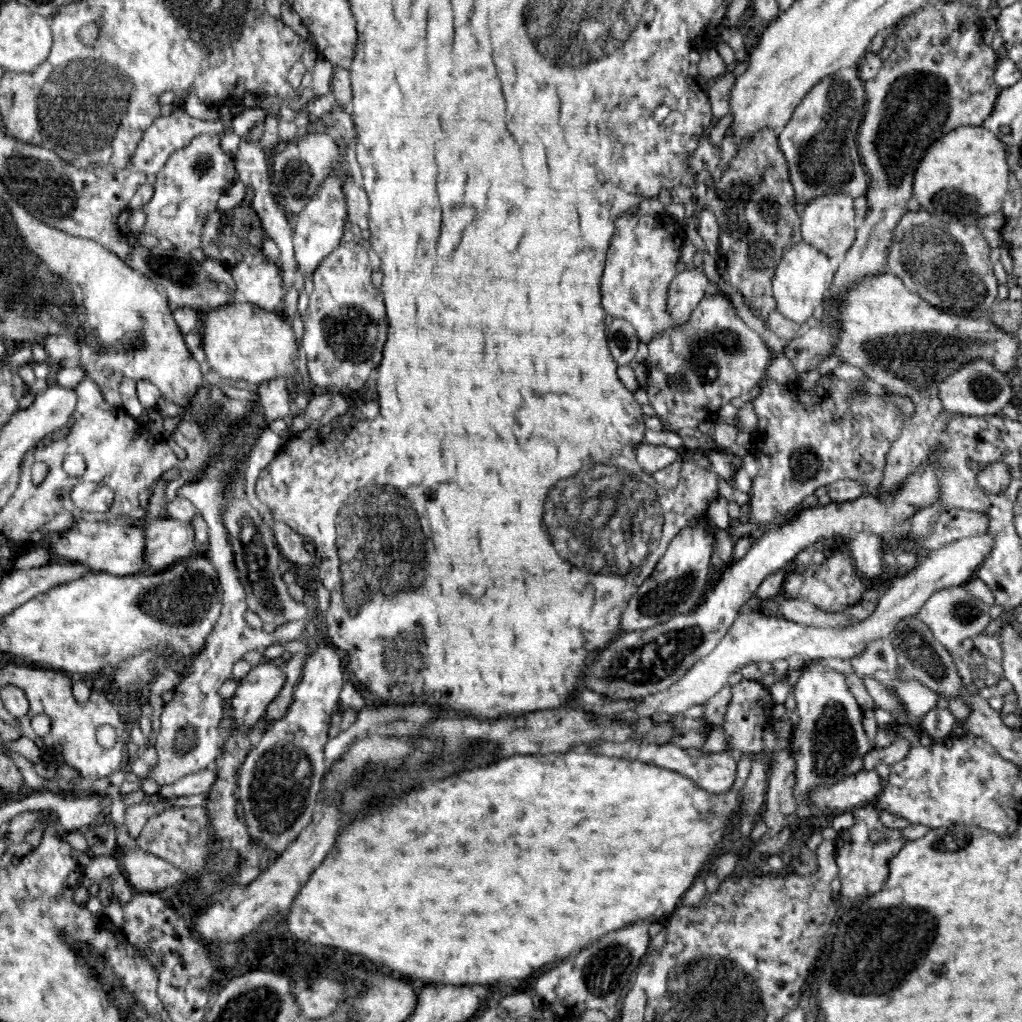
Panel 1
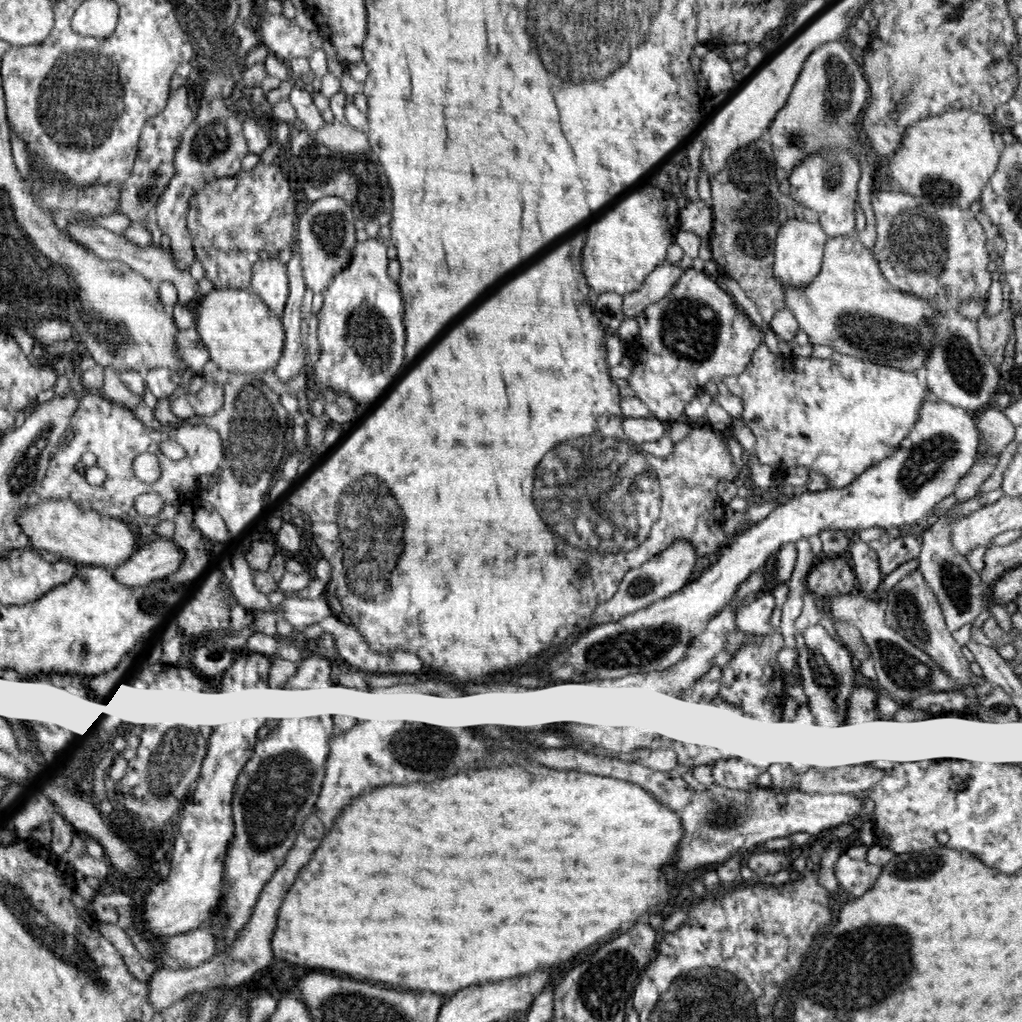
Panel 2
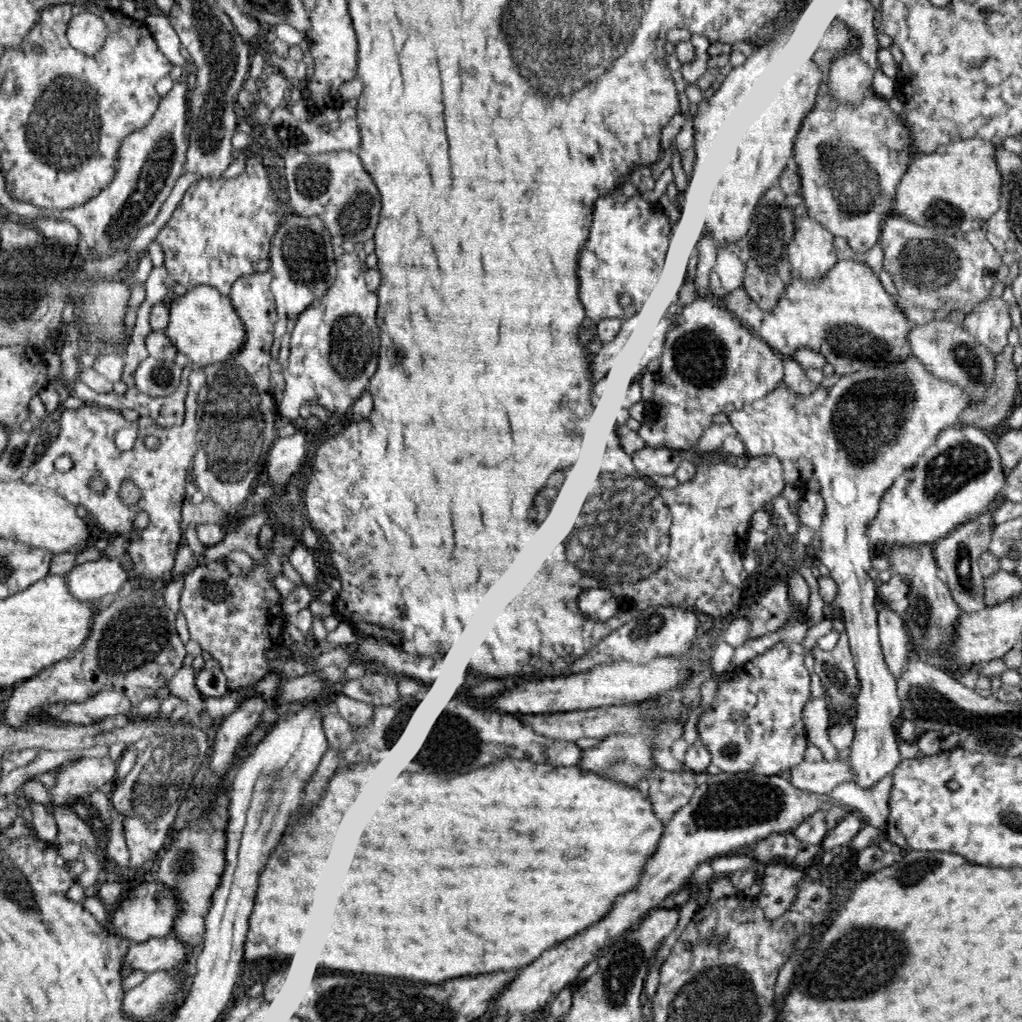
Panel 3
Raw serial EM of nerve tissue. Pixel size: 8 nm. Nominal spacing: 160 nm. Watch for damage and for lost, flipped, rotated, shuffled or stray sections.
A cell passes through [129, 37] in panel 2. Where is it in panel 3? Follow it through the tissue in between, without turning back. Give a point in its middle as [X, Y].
[54, 129]

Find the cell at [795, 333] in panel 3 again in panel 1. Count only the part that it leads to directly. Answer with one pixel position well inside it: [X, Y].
[904, 345]

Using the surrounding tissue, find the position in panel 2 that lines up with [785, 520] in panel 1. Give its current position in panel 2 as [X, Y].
[781, 499]

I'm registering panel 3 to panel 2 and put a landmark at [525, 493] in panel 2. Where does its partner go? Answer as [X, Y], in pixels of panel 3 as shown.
[521, 513]

